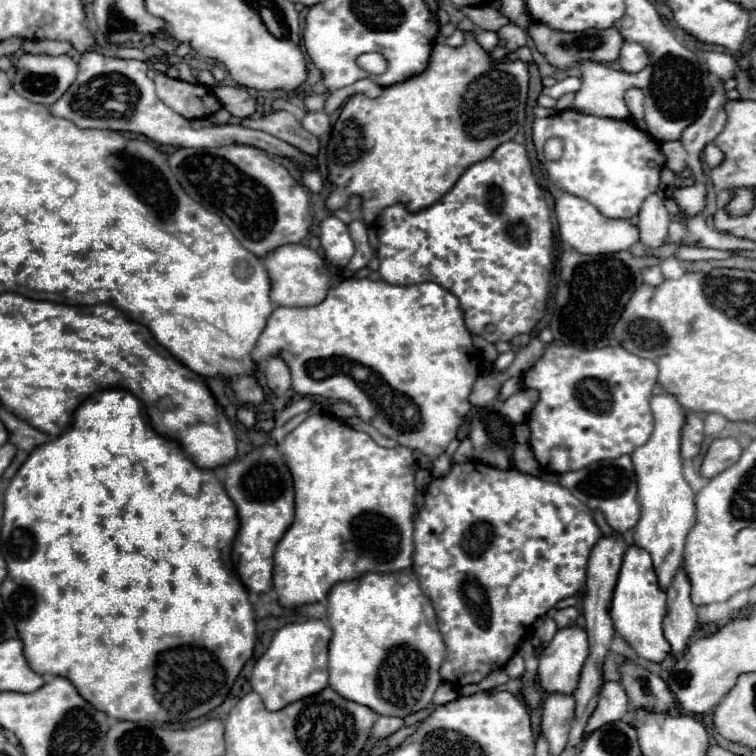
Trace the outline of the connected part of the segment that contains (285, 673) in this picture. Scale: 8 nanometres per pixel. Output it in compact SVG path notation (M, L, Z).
M319 619L305 623L289 623L275 633L269 649L255 663L251 675L251 687L255 693L261 695L269 711L279 711L295 701L321 693L327 687L329 637L331 637L331 629Z

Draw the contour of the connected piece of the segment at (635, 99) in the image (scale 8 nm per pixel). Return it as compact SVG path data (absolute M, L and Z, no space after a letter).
M631 87L625 93L625 101L627 101L627 107L629 107L631 115L635 119L643 119L643 91L639 87Z

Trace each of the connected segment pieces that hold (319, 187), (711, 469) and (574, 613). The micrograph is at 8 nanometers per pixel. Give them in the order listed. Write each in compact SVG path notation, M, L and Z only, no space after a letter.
M303 171L303 183L313 193L321 193L323 191L323 179L321 179L321 175L317 171Z
M715 439L703 459L701 473L705 477L715 477L717 473L735 465L741 457L741 445L735 439Z
M575 607L559 609L559 611L555 613L555 621L557 621L557 625L559 625L559 627L569 627L569 625L575 625L577 617L579 617L579 611L577 611Z

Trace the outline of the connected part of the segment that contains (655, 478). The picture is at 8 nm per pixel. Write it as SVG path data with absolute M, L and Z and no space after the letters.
M671 393L655 395L651 399L651 411L655 417L655 431L649 441L631 455L639 487L637 499L641 505L641 519L635 525L633 543L651 555L659 585L667 589L681 567L685 537L695 521L695 495L681 473L681 429L685 427L687 411Z

